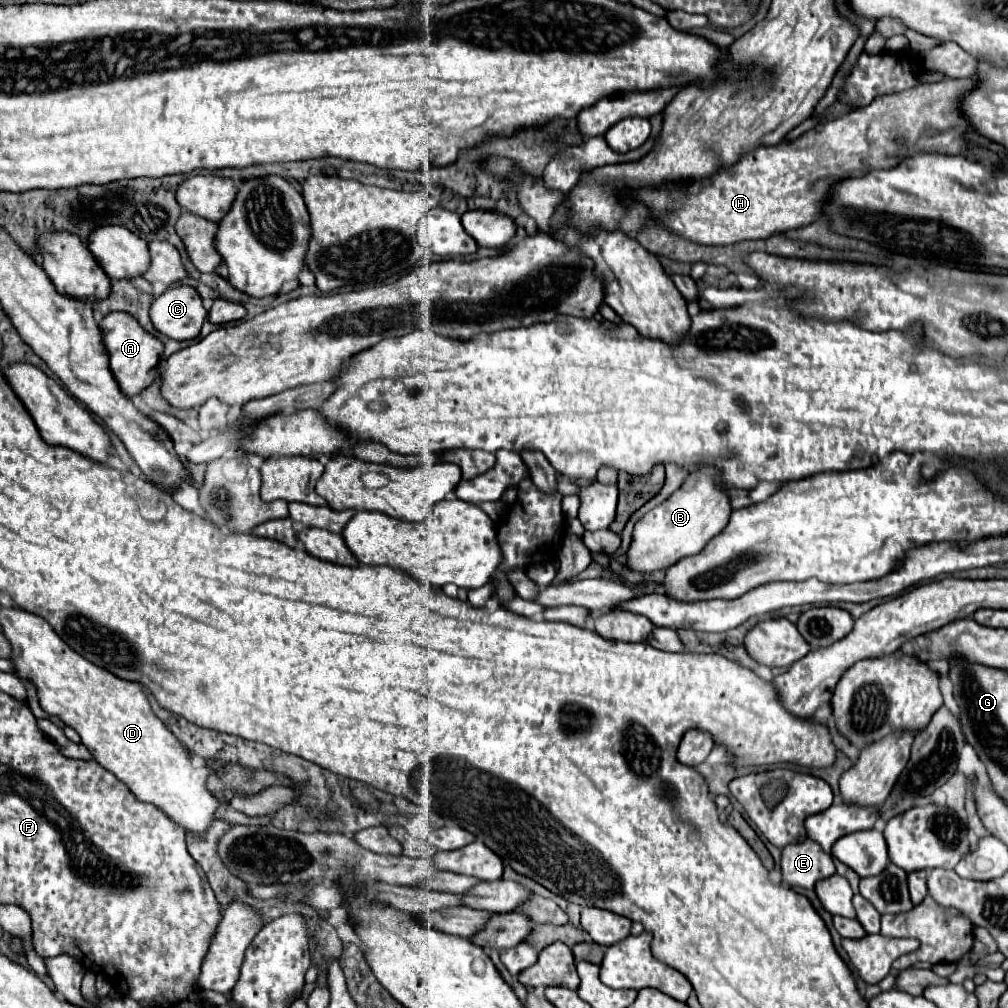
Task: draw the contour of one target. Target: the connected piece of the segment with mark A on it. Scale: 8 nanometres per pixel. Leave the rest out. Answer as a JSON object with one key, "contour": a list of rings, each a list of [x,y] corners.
{"contour":[[[114,311],[108,313],[102,321],[100,321],[100,329],[104,333],[104,345],[108,349],[110,355],[110,369],[120,385],[120,389],[128,395],[134,397],[138,395],[144,387],[148,387],[154,377],[156,377],[156,365],[162,359],[162,351],[164,345],[158,337],[150,335],[138,321],[134,315],[126,313],[126,311]]]}

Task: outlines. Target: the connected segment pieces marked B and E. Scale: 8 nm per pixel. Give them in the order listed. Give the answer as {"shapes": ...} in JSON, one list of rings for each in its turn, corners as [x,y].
{"shapes":[[[[700,465],[700,469],[688,475],[678,491],[648,511],[634,525],[634,539],[626,551],[626,567],[640,573],[652,573],[658,569],[668,569],[680,559],[700,553],[704,545],[726,527],[730,511],[728,495],[724,487],[716,483],[716,469]]],[[[812,839],[792,843],[782,849],[782,879],[790,887],[814,889],[816,881],[834,875],[834,861]]]]}

